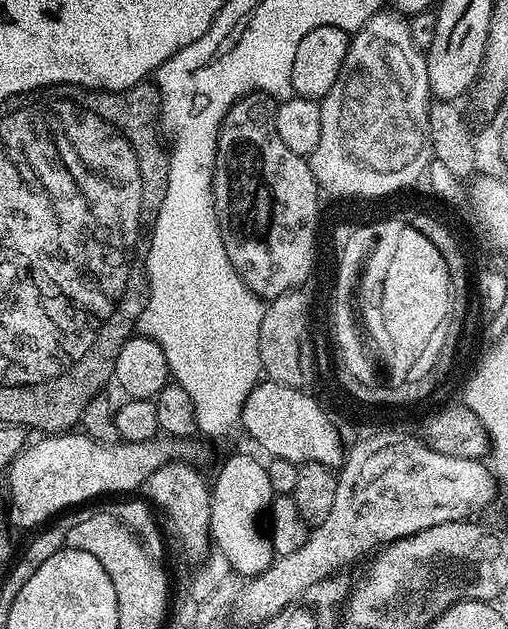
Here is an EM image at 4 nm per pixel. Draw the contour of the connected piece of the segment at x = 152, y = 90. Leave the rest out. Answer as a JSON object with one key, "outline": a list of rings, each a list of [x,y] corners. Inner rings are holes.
{"outline":[[[143,80],[130,89],[86,89],[83,85],[47,85],[44,89],[29,92],[37,101],[65,101],[97,121],[105,121],[133,153],[137,161],[137,181],[141,181],[141,201],[137,201],[137,237],[133,237],[133,253],[129,253],[129,277],[137,281],[137,301],[149,300],[149,283],[145,271],[145,254],[149,252],[149,238],[153,236],[153,225],[161,210],[169,178],[169,149],[159,132],[161,93],[156,84]],[[162,141],[162,142],[161,142]],[[165,144],[165,145],[164,145]]]}

